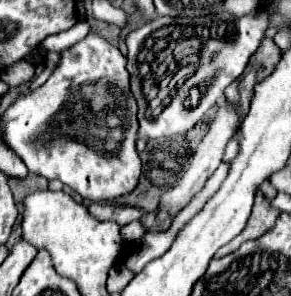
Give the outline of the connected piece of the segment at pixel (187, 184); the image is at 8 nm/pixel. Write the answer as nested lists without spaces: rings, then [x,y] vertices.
[[[220,101],[220,103],[218,103],[218,111],[216,111],[216,115],[214,115],[214,119],[212,119],[212,123],[210,123],[210,127],[208,127],[208,133],[206,133],[204,139],[198,143],[198,147],[196,147],[196,151],[194,151],[194,155],[192,155],[190,169],[186,171],[186,175],[180,179],[180,183],[178,183],[174,189],[170,189],[168,193],[162,195],[162,199],[160,199],[160,205],[162,205],[160,217],[166,217],[168,211],[172,211],[172,213],[182,211],[182,209],[190,203],[190,199],[204,187],[206,179],[208,179],[208,177],[218,169],[218,165],[222,163],[222,155],[224,155],[226,143],[236,135],[238,125],[240,125],[240,119],[238,119],[238,113],[236,113],[234,105],[228,103],[228,101]]]

